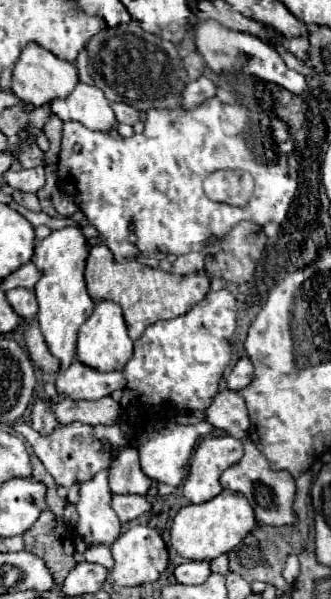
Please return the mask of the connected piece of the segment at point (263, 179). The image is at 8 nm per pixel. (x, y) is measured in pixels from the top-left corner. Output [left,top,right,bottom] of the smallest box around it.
[59,97,297,261]

